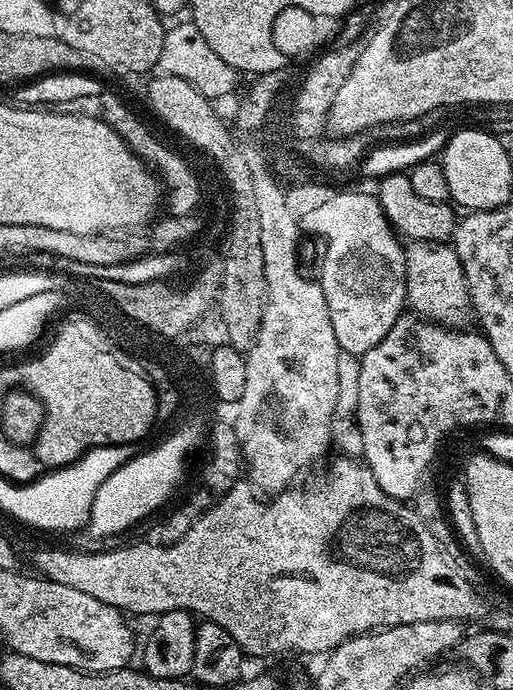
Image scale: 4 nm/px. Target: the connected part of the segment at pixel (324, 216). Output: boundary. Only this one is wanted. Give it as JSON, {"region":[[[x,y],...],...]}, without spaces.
{"region":[[[340,190],[335,200],[323,204],[301,224],[305,233],[313,232],[324,236],[324,257],[320,260],[318,283],[330,310],[330,326],[334,326],[334,338],[338,338],[341,351],[364,356],[371,348],[378,346],[382,338],[394,326],[396,319],[406,308],[406,258],[405,245],[388,218],[379,199],[368,192],[347,192]]]}

